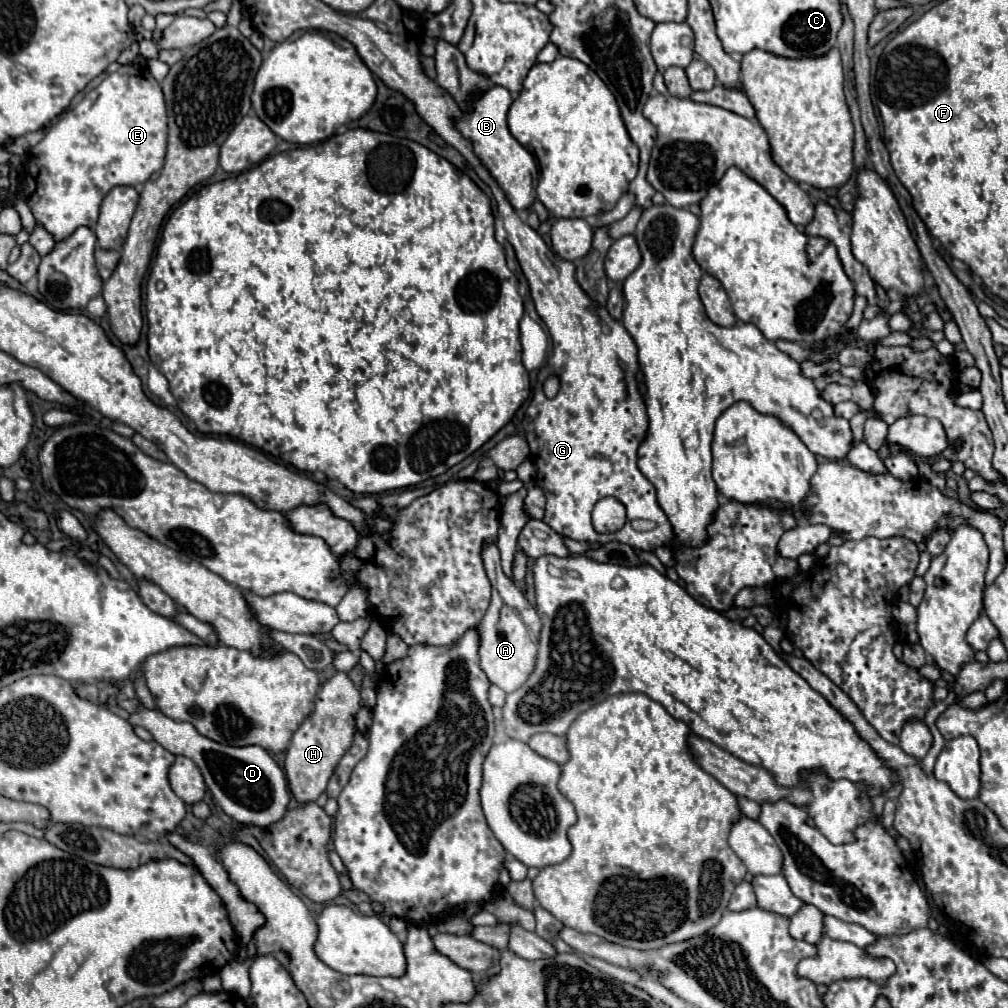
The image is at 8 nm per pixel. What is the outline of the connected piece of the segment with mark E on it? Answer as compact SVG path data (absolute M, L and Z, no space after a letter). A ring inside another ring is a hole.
M133 64L119 66L119 70L109 74L97 88L85 92L81 96L81 100L55 126L51 126L51 130L45 134L45 138L31 150L31 158L27 162L27 172L21 178L21 180L25 180L23 182L23 196L27 198L27 204L31 206L37 224L43 224L55 236L55 242L61 242L67 236L71 236L75 232L75 228L79 228L79 226L93 228L97 224L101 200L111 188L115 188L115 186L139 186L139 184L147 182L151 178L151 174L161 170L163 162L165 162L165 148L167 148L167 108L165 108L165 100L163 100L163 92L161 92L159 82L151 76L151 72L145 66L133 66Z

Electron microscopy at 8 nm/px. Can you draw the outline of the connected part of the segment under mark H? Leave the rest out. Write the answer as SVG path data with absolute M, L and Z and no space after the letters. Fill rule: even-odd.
M337 672L331 680L327 680L317 692L315 710L299 730L293 734L291 744L285 756L285 776L289 782L289 790L299 804L315 802L327 788L327 782L339 762L339 758L349 750L355 736L355 714L361 708L361 698L357 686L345 672Z

